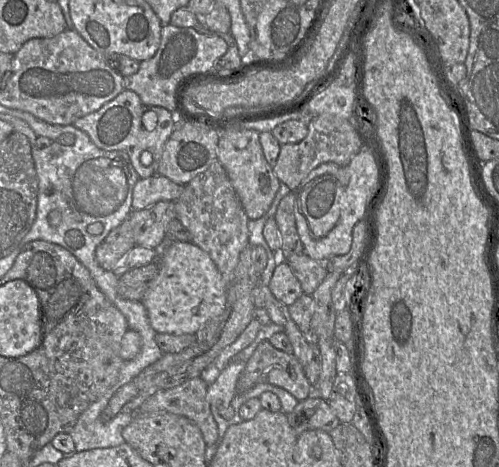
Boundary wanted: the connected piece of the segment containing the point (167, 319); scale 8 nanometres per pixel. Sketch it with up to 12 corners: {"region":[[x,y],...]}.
{"region":[[173,242],[141,302],[156,333],[195,334],[226,309],[210,255]]}

